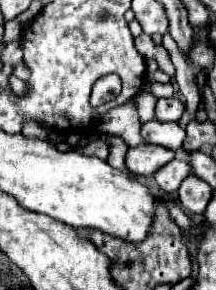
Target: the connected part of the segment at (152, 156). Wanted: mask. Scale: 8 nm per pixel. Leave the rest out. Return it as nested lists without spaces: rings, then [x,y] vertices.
[[[141,144],[137,148],[129,148],[127,152],[127,168],[135,176],[153,176],[159,168],[169,164],[175,158],[175,152],[169,148],[153,146],[153,144]]]

